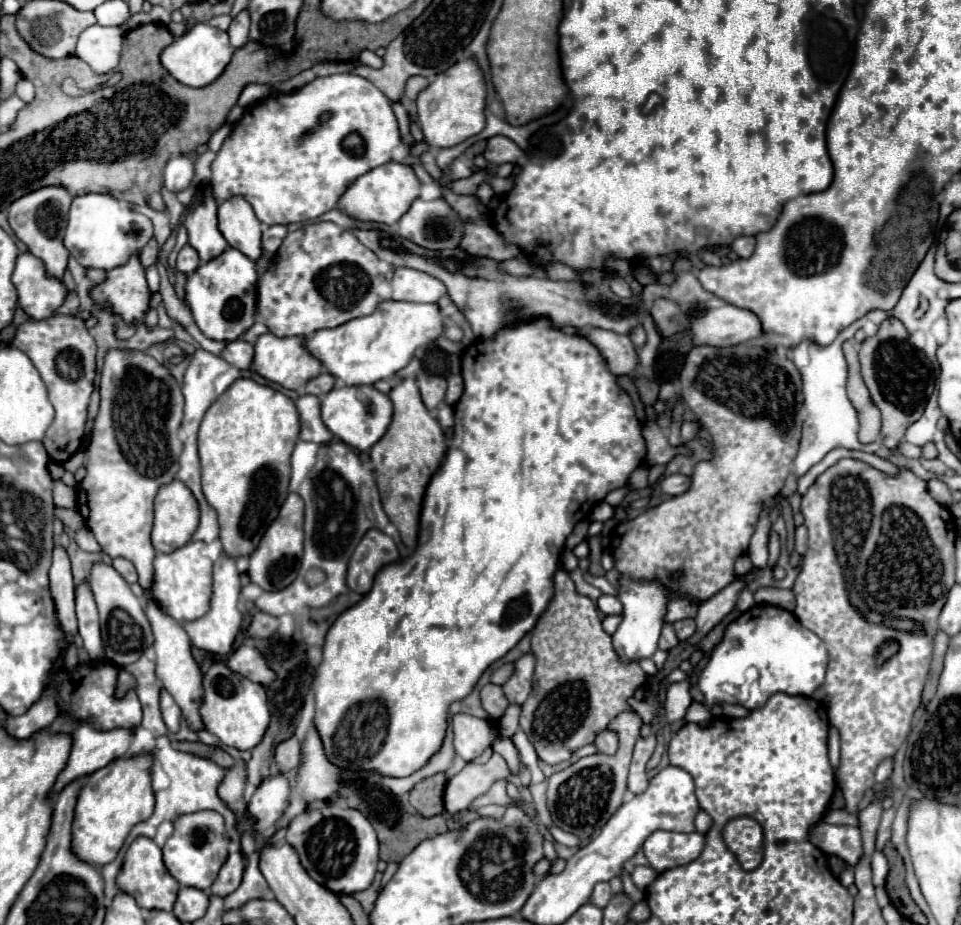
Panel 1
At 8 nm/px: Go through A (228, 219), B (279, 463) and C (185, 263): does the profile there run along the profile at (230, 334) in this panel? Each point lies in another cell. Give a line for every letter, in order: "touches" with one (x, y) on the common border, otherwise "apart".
A: touches (242, 253)
B: apart
C: touches (194, 269)

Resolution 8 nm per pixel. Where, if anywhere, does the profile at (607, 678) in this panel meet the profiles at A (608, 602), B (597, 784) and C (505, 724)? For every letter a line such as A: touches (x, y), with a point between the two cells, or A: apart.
A: touches (598, 609)
B: touches (617, 715)
C: touches (519, 717)

